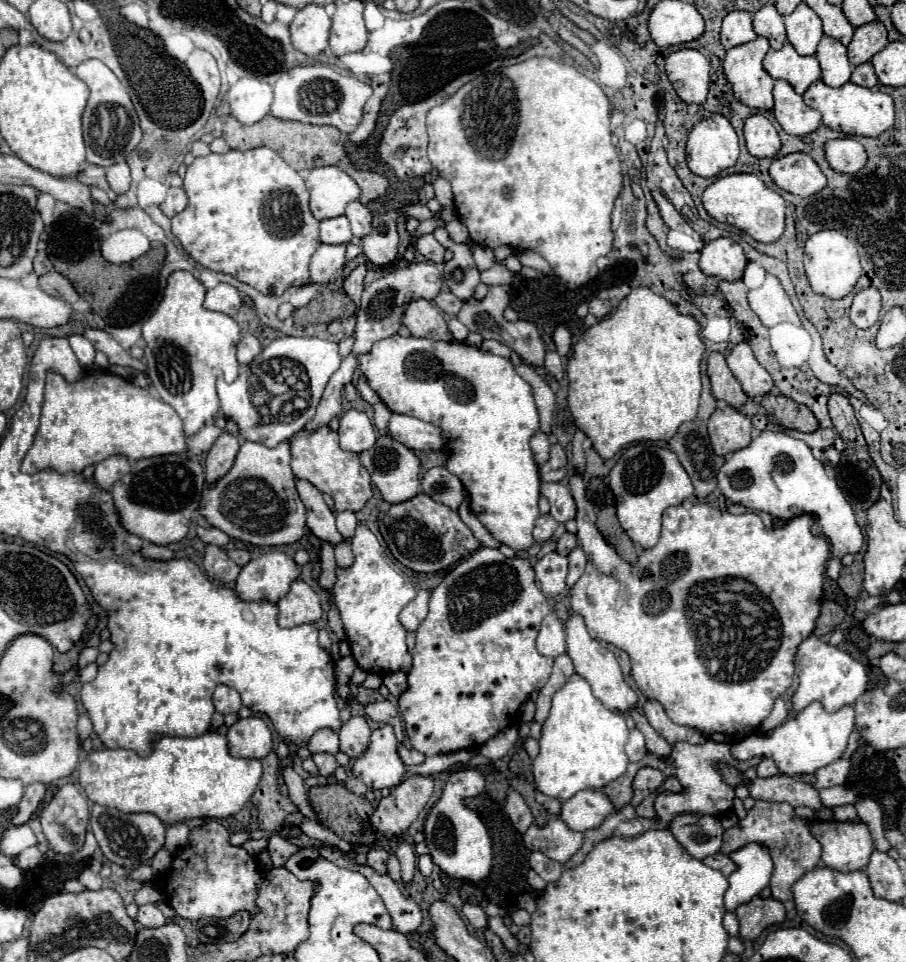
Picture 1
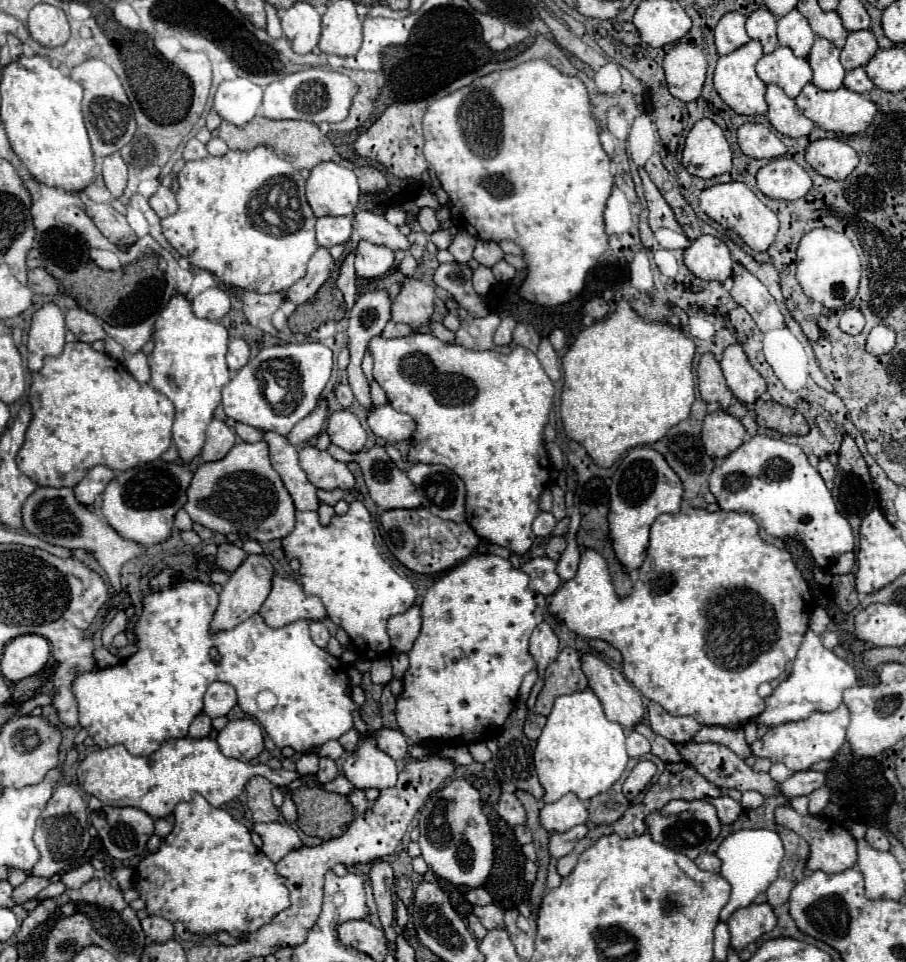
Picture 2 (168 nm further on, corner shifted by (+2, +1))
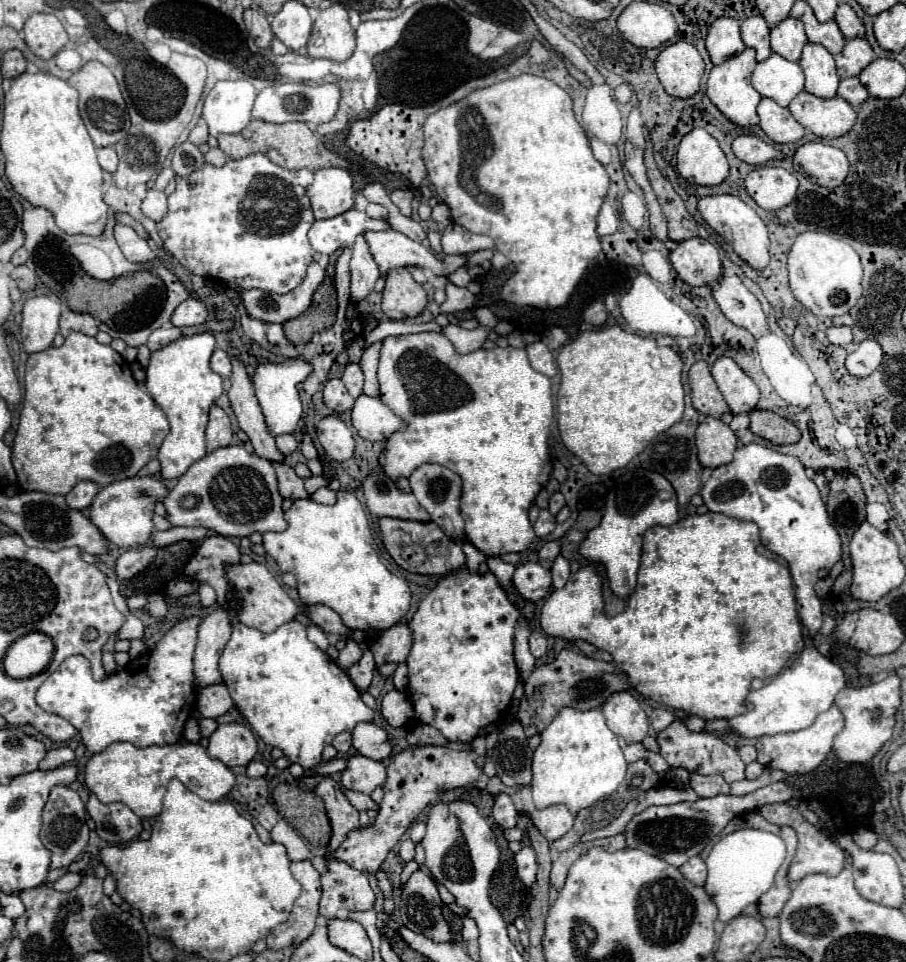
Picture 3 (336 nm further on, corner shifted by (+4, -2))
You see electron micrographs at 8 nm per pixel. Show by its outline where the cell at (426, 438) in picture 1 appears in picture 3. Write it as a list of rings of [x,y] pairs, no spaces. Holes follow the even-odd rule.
[[[360,395],[352,407],[352,425],[368,441],[386,441],[392,433],[402,431],[406,423],[394,415],[378,397]]]

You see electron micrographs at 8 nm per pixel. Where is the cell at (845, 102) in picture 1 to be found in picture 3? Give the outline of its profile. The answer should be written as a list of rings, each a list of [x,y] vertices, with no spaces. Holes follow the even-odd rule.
[[[798,93],[788,105],[794,119],[818,137],[842,137],[856,123],[854,107],[842,97],[822,99],[812,93]]]

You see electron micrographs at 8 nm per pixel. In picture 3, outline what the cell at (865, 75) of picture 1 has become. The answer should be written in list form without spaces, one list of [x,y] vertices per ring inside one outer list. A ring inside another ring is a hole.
[[[848,77],[848,79],[842,79],[840,81],[840,87],[838,87],[838,95],[842,99],[846,99],[848,103],[852,105],[860,105],[868,99],[868,91],[866,87],[860,83],[858,77]]]

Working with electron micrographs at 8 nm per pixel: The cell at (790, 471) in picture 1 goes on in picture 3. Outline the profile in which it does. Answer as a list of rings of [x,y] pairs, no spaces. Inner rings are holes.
[[[748,443],[734,451],[732,463],[712,471],[702,487],[702,497],[704,505],[714,513],[756,523],[762,543],[786,559],[794,581],[802,631],[806,637],[814,637],[822,625],[822,603],[814,585],[842,557],[842,541],[836,527],[830,525],[828,509],[816,483],[808,479],[804,465],[792,455],[778,453],[760,443]]]

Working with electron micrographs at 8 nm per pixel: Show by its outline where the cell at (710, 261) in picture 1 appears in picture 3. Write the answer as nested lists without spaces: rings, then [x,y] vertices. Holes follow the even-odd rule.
[[[686,239],[670,253],[670,263],[678,277],[692,285],[710,285],[722,277],[722,261],[718,249],[706,239]]]

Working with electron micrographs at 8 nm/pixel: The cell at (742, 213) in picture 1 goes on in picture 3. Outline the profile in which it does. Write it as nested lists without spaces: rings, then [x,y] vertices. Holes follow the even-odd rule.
[[[708,195],[698,201],[698,211],[700,211],[702,219],[716,233],[720,233],[722,239],[728,245],[732,245],[732,249],[744,261],[748,261],[754,269],[764,269],[768,265],[768,261],[770,261],[770,257],[768,257],[768,249],[770,249],[768,229],[766,229],[764,221],[760,219],[760,215],[752,207],[748,207],[740,197],[736,197],[736,195]]]

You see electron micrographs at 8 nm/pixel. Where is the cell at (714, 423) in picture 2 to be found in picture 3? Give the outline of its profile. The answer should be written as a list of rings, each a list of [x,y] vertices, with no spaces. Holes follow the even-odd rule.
[[[706,417],[696,429],[698,459],[704,467],[720,467],[732,461],[736,449],[736,433],[720,419]]]

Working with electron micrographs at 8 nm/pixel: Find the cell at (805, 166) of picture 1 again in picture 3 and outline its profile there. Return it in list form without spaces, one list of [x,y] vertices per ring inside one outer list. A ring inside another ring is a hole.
[[[756,167],[746,177],[746,191],[762,209],[780,209],[792,203],[798,189],[798,179],[782,167]]]

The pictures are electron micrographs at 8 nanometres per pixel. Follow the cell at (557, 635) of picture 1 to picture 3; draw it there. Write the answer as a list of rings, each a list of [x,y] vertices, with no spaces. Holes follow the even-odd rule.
[[[532,631],[530,633],[530,653],[536,657],[536,659],[542,659],[548,651],[548,641],[546,641],[546,635],[540,633],[540,631]]]

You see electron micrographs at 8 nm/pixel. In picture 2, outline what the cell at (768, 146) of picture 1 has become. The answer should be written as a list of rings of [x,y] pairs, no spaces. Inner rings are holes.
[[[744,124],[738,130],[738,146],[750,158],[780,158],[788,152],[782,140],[764,124]]]

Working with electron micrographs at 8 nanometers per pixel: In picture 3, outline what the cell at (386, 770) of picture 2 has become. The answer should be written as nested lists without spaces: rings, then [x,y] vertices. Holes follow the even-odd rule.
[[[352,755],[342,771],[342,787],[370,795],[376,787],[386,783],[386,767],[380,761],[364,755]]]

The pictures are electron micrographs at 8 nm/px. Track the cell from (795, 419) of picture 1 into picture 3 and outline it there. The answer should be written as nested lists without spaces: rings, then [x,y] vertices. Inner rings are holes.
[[[754,409],[750,413],[750,429],[752,433],[760,435],[766,441],[784,445],[784,443],[798,443],[802,433],[800,429],[786,421],[784,417],[776,415],[774,411],[766,411],[766,409]]]

